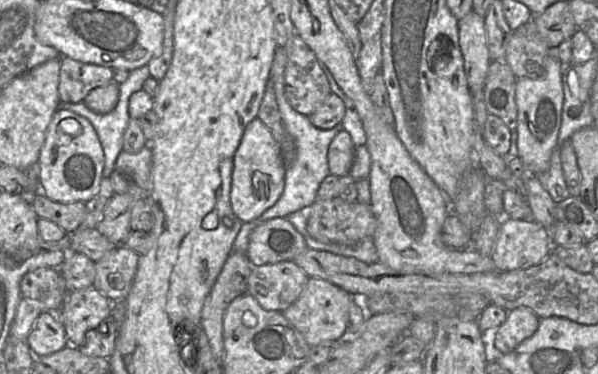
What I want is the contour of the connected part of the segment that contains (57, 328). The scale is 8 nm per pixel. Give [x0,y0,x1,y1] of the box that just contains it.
[27,312,69,357]

